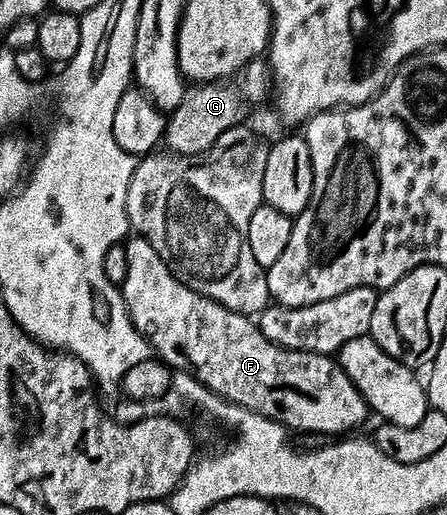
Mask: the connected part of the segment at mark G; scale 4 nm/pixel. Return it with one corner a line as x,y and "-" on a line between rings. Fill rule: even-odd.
255,60
243,66
229,80
187,85
180,104
176,104
176,108
169,111
164,135
165,149
176,154
199,154
212,148
212,144
216,144
216,140
220,140
220,136
224,136
228,128
243,125
247,121
246,113
249,112
250,106
264,101
266,93
268,98
271,90
270,68
262,60

